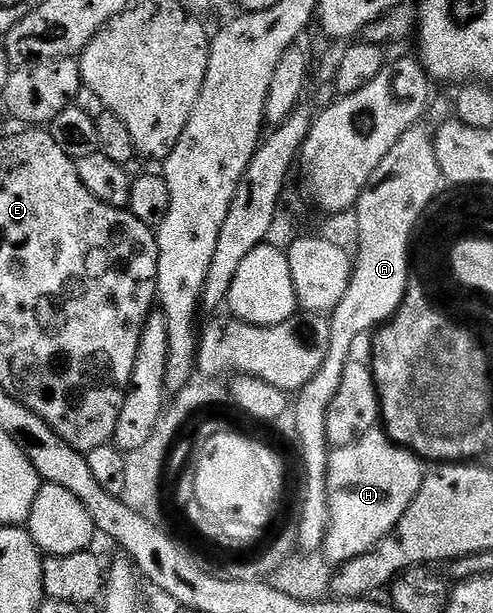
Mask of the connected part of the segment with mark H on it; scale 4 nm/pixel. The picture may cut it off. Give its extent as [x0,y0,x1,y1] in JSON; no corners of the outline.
[324,427,425,566]

